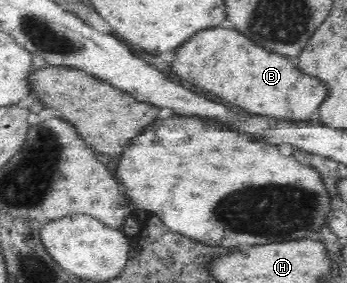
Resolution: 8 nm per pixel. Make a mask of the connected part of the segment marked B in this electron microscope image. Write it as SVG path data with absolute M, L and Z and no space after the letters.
M230 28L198 32L175 54L171 70L177 76L252 114L266 114L296 122L308 120L330 94L330 88L322 80L306 76L286 56L268 52Z

